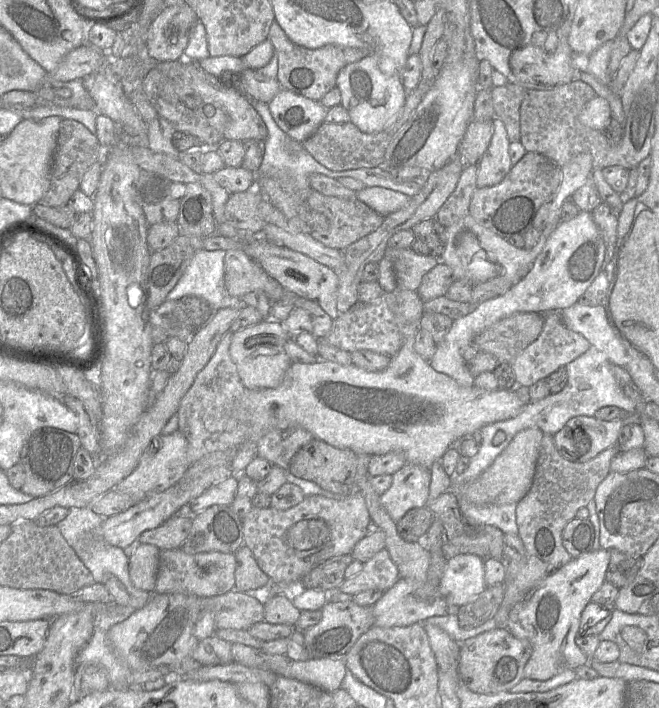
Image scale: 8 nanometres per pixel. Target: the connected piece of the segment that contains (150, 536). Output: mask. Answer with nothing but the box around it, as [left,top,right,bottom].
[138,513,192,550]

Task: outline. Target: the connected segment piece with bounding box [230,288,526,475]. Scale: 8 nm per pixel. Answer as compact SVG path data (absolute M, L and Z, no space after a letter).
M397 288L397 325L402 336L402 345L394 354L388 367L372 372L351 365L318 359L313 363L292 363L282 382L274 388L246 389L237 401L237 420L247 423L250 431L246 440L233 457L230 467L232 475L244 473L248 464L257 456L259 439L271 429L285 430L301 427L310 432L314 439L322 440L331 446L348 449L356 454L383 455L389 452L403 454L406 463L419 465L430 470L450 444L471 436L475 430L501 420L516 416L526 405L511 389L485 390L464 387L444 373L437 372L430 363L415 350L414 342L423 315L423 303L417 290Z

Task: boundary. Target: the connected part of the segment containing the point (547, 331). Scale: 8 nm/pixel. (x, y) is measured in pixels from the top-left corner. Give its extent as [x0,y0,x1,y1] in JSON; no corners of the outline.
[511,311,591,387]

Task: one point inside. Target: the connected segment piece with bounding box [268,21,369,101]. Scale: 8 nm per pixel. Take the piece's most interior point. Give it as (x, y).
(312, 73)

